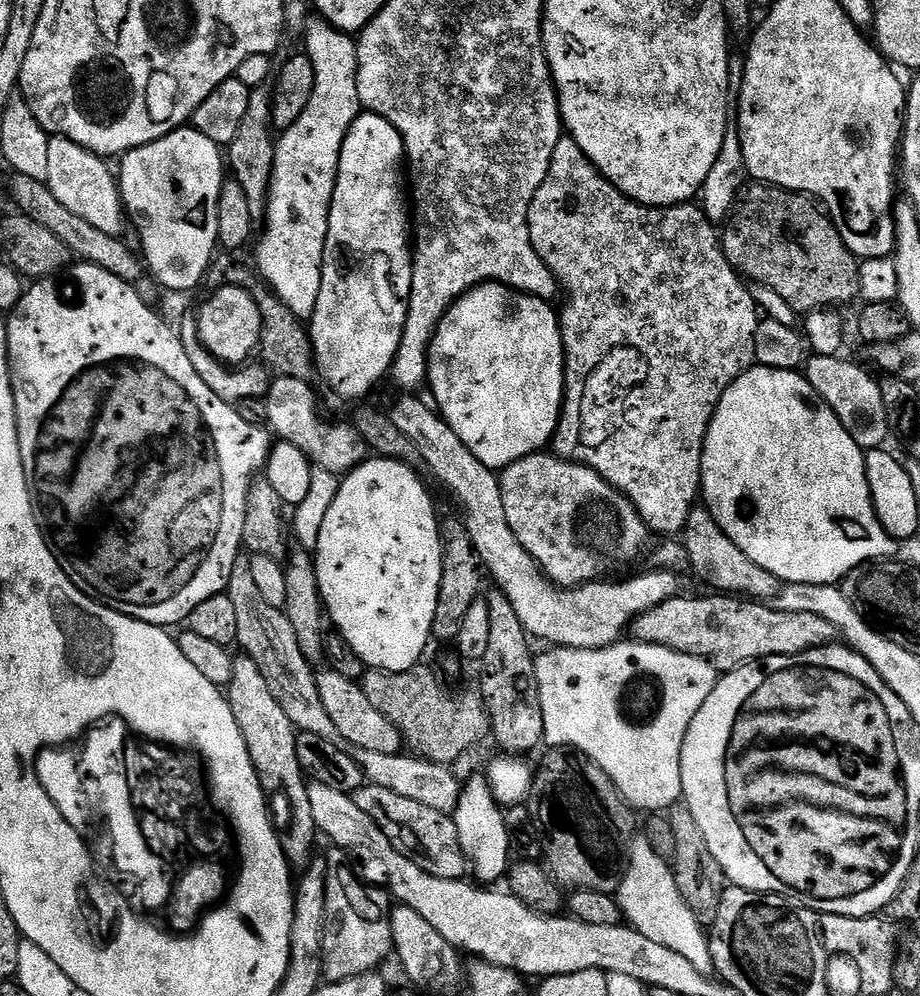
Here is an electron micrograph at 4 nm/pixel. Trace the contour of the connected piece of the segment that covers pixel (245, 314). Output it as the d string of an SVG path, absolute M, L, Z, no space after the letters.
M221 285L202 306L197 315L199 334L213 357L228 366L247 363L252 352L259 349L261 338L261 308L251 291L236 285Z

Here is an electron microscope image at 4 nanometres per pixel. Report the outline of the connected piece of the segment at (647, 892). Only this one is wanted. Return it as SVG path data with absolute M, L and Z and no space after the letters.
M637 838L626 856L628 869L624 871L624 881L620 883L618 901L623 912L623 919L631 927L638 929L653 942L662 942L662 946L670 946L670 950L682 954L682 958L690 961L694 970L705 974L713 971L712 955L708 945L708 936L696 915L680 893L676 875L672 873L672 865L663 860L650 846L650 842Z

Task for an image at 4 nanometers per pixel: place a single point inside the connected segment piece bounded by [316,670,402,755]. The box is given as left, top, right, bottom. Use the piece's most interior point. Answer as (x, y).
(345, 702)

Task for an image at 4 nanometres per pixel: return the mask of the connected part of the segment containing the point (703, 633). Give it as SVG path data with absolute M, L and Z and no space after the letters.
M681 594L659 604L654 610L648 610L635 622L635 639L707 660L720 674L733 672L755 660L771 656L797 656L837 643L836 628L826 622L826 618L818 618L818 614L790 614L786 610L778 610L771 603L735 594L711 595Z

